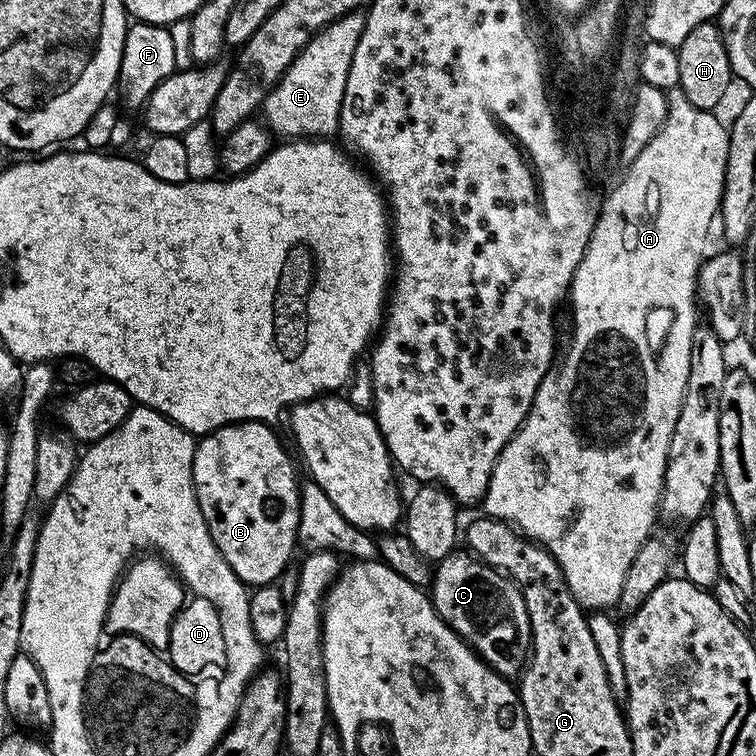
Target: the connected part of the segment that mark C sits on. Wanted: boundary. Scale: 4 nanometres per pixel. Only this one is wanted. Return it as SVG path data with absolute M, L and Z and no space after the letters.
M455 550L435 565L430 583L432 605L498 675L519 677L532 647L530 618L521 585L497 568L491 568L479 556L473 556L471 551L463 551Z

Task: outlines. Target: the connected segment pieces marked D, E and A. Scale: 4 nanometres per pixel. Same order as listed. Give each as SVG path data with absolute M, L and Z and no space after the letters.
M197 596L189 599L176 616L172 624L172 633L168 643L169 658L172 664L192 680L224 680L228 676L228 654L226 646L226 626L216 601Z
M357 10L338 18L319 32L290 62L282 78L273 86L262 105L263 119L277 137L288 140L305 138L332 138L340 126L342 98L346 94L346 78L350 74L350 62L354 50L358 50L358 38L364 29L363 11Z
M669 91L666 122L660 127L658 134L650 138L650 142L641 150L638 158L634 158L627 165L628 173L625 174L624 181L608 197L603 197L600 216L596 219L588 249L572 279L570 289L572 341L564 352L564 361L561 364L559 361L554 370L549 371L538 386L532 409L528 411L524 425L509 438L507 446L496 459L482 501L483 511L487 515L495 520L505 520L513 528L519 528L528 539L536 541L547 552L552 553L564 576L564 583L572 592L573 598L585 610L608 610L611 609L611 604L613 607L619 601L622 582L626 582L626 570L630 570L630 562L634 562L640 547L647 542L649 536L653 535L655 528L652 527L655 526L656 520L658 521L670 438L674 434L674 422L678 422L678 414L686 390L686 378L690 378L690 346L692 335L696 333L698 327L696 276L699 274L700 263L705 255L704 247L708 244L708 231L714 228L714 221L720 210L720 199L724 189L728 128L725 121L724 124L720 120L708 124L712 118L714 118L712 112L694 106L694 102L690 102L690 98L686 98L684 92Z

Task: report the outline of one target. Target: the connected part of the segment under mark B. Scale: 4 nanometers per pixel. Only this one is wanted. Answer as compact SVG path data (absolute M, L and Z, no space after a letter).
M241 422L238 424L223 424L220 428L212 432L203 433L197 439L196 449L194 450L194 486L196 487L196 497L198 506L202 510L202 518L206 518L206 526L210 530L210 538L214 546L218 546L220 556L226 558L230 570L238 574L238 578L246 586L259 586L271 584L279 581L289 567L288 559L292 556L292 551L297 551L296 531L298 530L298 518L300 517L300 485L301 477L296 477L296 468L292 465L292 460L288 457L288 452L284 449L284 444L271 432L269 425L264 422Z

